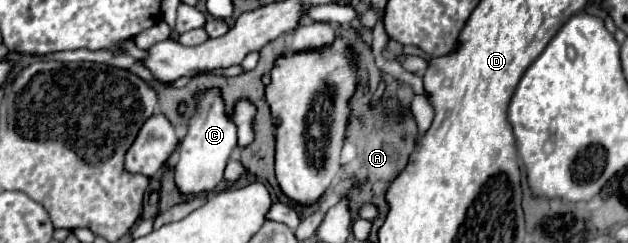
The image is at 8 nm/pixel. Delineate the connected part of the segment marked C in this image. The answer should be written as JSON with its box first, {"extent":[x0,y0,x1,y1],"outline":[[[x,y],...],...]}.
{"extent":[175,87,237,193],"outline":[[[219,87],[205,89],[197,99],[197,111],[189,117],[187,135],[177,149],[177,165],[175,165],[175,183],[181,193],[201,193],[213,191],[223,179],[225,165],[231,153],[237,149],[237,125],[225,111],[225,101]]]}

